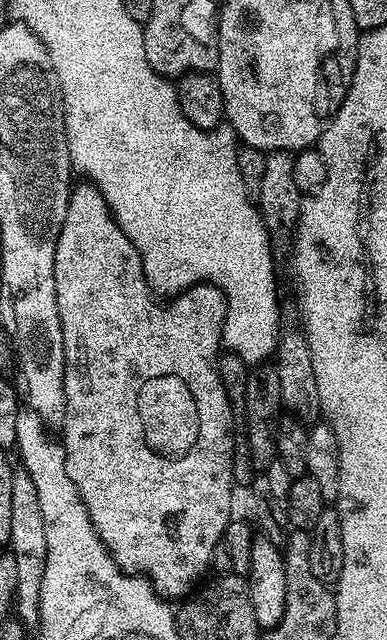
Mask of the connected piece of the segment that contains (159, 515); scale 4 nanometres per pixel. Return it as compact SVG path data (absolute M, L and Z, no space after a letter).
M87 180L81 181L81 183L81 186L80 183L73 185L68 195L66 220L62 224L62 232L58 236L58 244L54 252L54 292L58 292L58 320L62 320L62 344L64 345L64 391L66 392L66 412L64 413L64 424L62 427L62 433L64 433L62 445L64 448L66 472L70 475L70 480L74 480L74 484L80 489L80 495L86 504L86 512L90 512L90 520L94 524L94 528L98 532L102 544L108 549L110 556L120 565L121 570L125 572L139 572L141 575L146 576L148 581L152 583L152 587L156 589L156 593L163 596L165 599L173 600L172 598L180 597L180 599L183 599L185 595L193 589L191 586L199 580L200 573L202 573L204 569L206 571L209 569L214 548L221 545L224 529L228 527L230 521L230 494L234 485L232 481L232 436L234 433L232 417L234 417L234 411L232 405L228 403L228 397L226 396L224 385L220 379L220 367L218 365L218 355L222 350L224 317L228 311L228 302L224 298L224 293L222 293L217 286L197 284L191 286L191 288L184 291L184 293L175 295L171 300L165 301L168 303L163 306L163 304L160 303L163 301L161 301L157 295L153 294L152 290L149 288L148 281L144 278L142 260L138 256L134 244L130 244L126 232L122 232L122 228L116 223L116 218L112 215L112 210L106 204L102 192L98 192L98 188Z

